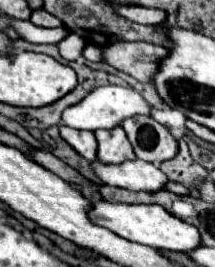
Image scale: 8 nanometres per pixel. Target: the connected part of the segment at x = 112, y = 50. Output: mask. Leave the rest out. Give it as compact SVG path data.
M113 42L103 48L103 62L133 76L139 82L151 82L159 62L167 56L167 48L147 42Z

